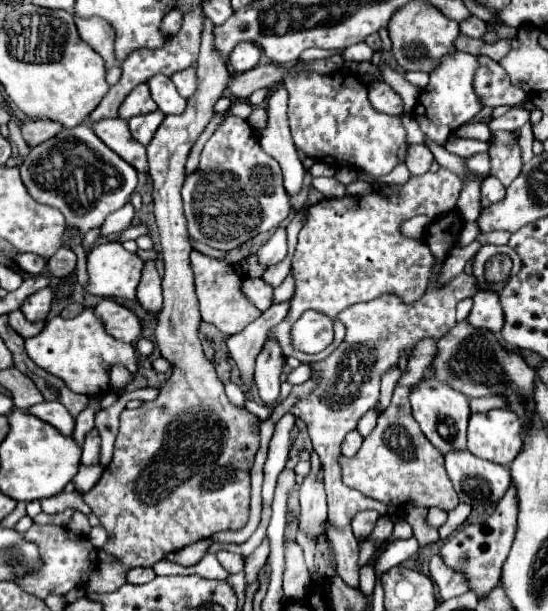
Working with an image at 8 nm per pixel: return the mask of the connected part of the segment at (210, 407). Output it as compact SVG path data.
M206 18L204 32L202 32L202 46L200 46L200 58L196 66L196 94L188 98L188 106L182 114L166 116L160 128L156 130L156 136L148 144L148 164L150 164L150 178L154 182L154 216L160 230L160 246L162 246L162 258L164 258L164 308L158 316L156 324L156 344L164 358L168 358L174 364L172 376L166 384L160 386L160 396L154 402L144 402L138 410L124 410L120 414L120 432L116 436L114 444L114 456L108 468L104 468L102 478L98 484L84 494L84 502L90 506L90 510L98 516L100 524L108 532L108 542L104 546L106 552L114 554L122 560L124 568L116 568L116 564L98 566L94 574L90 576L86 584L88 594L106 594L116 592L124 584L124 574L128 568L144 566L150 568L154 562L162 560L166 554L176 552L188 544L194 544L198 540L210 538L216 532L222 530L240 530L246 526L250 516L250 470L254 466L254 458L260 446L260 432L258 432L258 416L250 414L242 406L234 406L222 388L222 382L218 380L214 366L208 362L208 358L202 352L200 340L198 340L198 328L200 328L200 310L198 310L198 298L194 292L194 272L190 266L190 236L186 230L186 218L182 212L182 198L180 188L184 184L184 164L188 160L188 154L198 140L198 136L204 132L208 122L214 116L214 104L228 88L228 70L224 64L220 64L220 58L214 52L214 40L212 40L212 28L214 24Z

